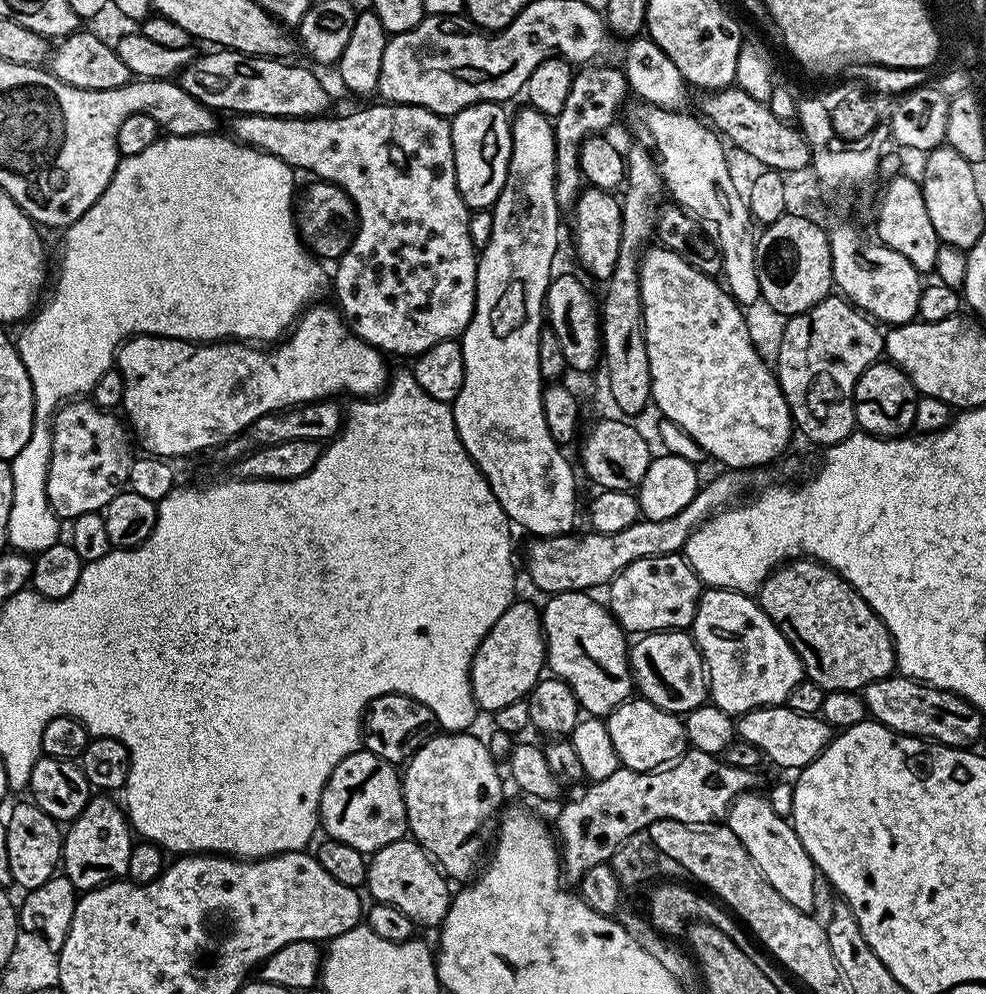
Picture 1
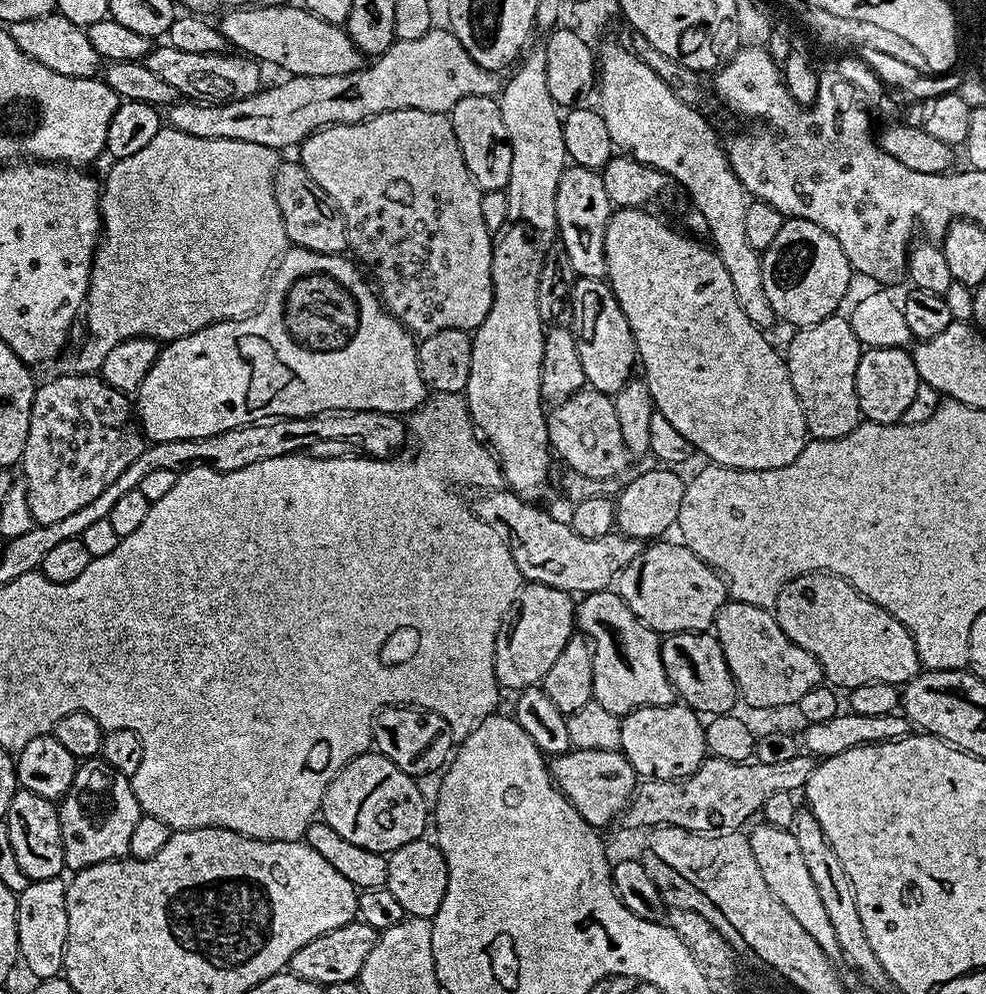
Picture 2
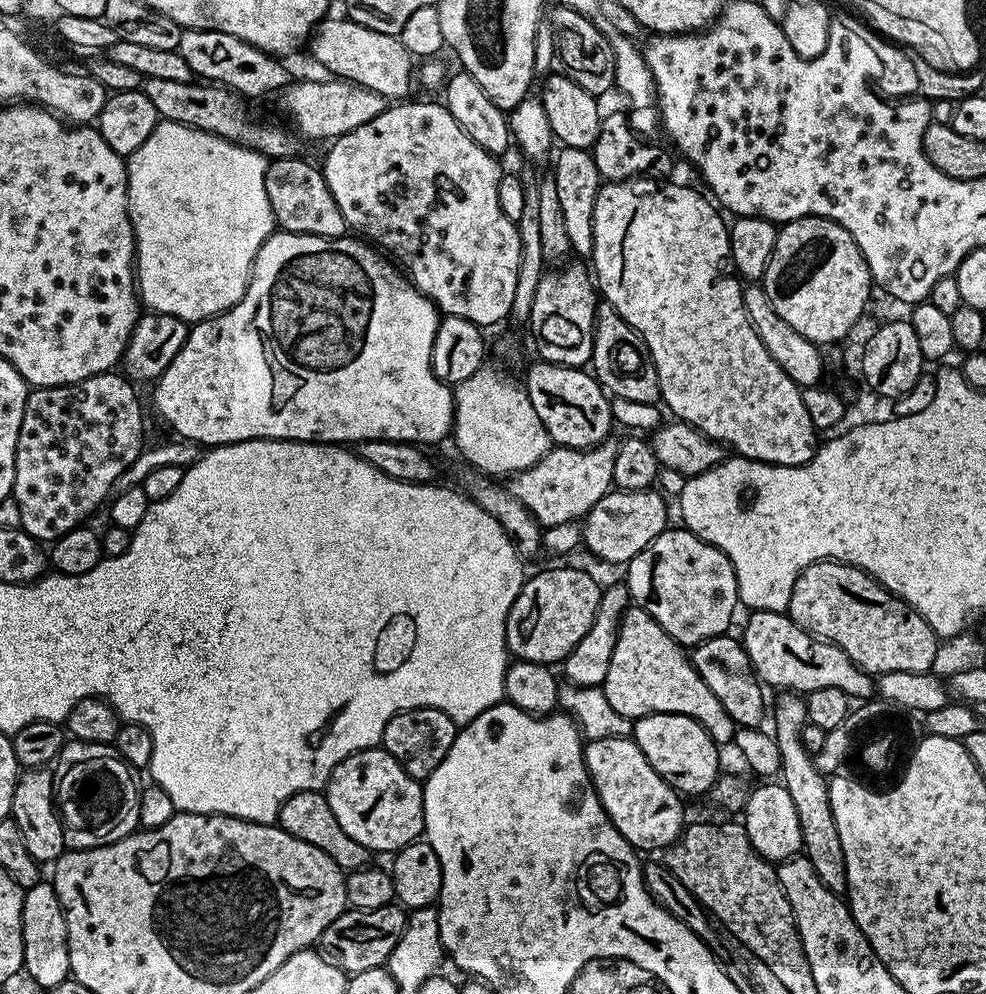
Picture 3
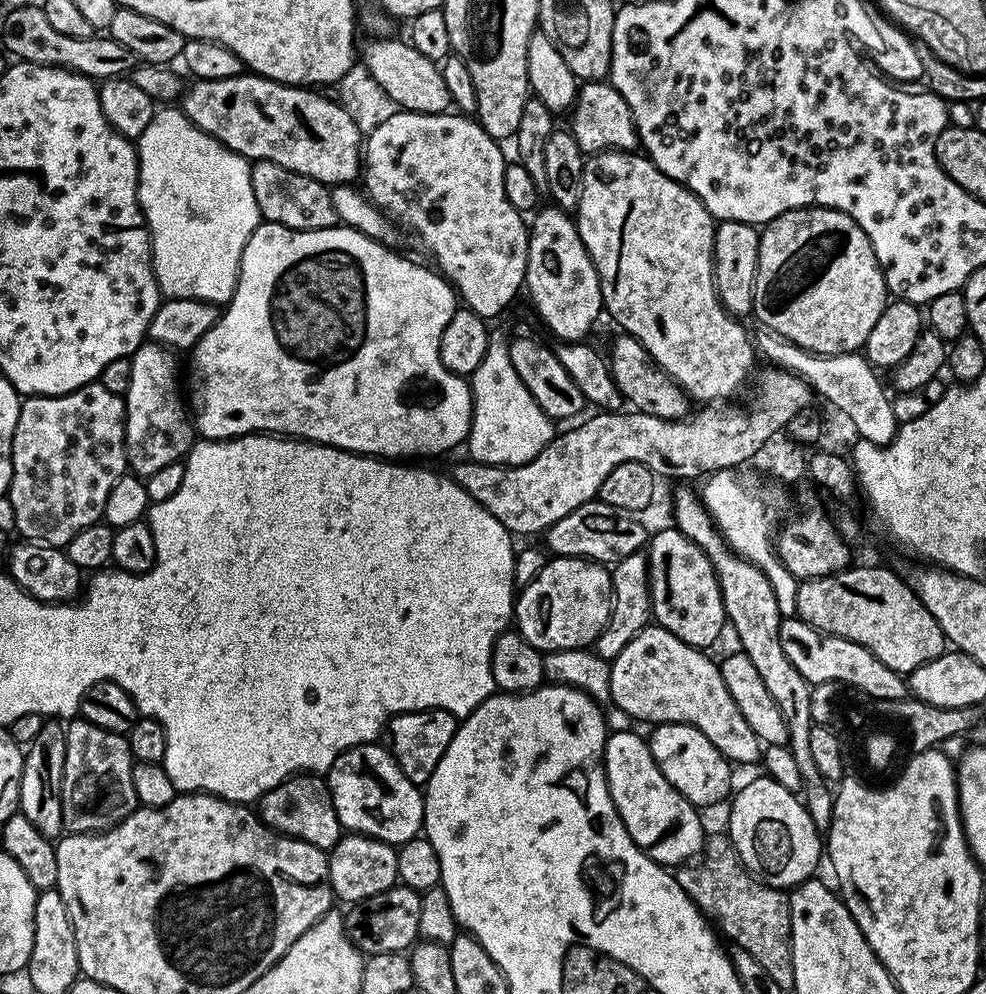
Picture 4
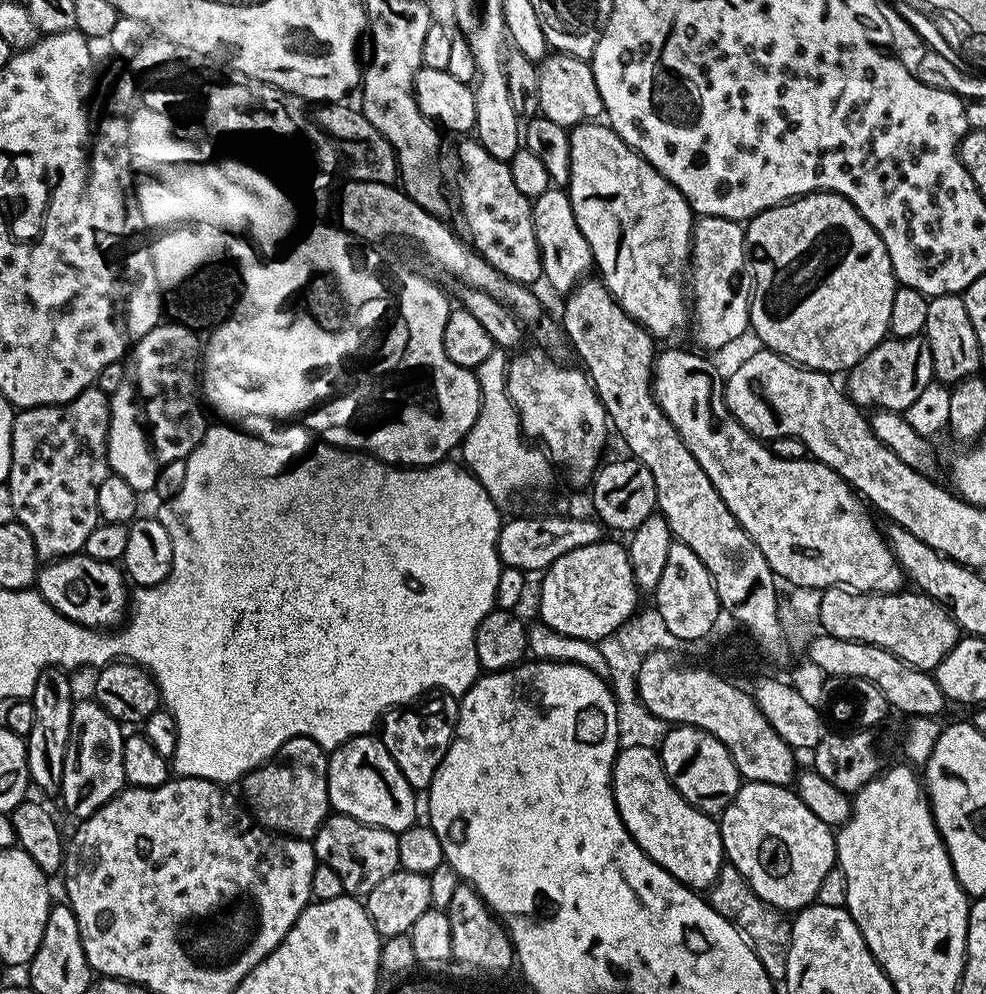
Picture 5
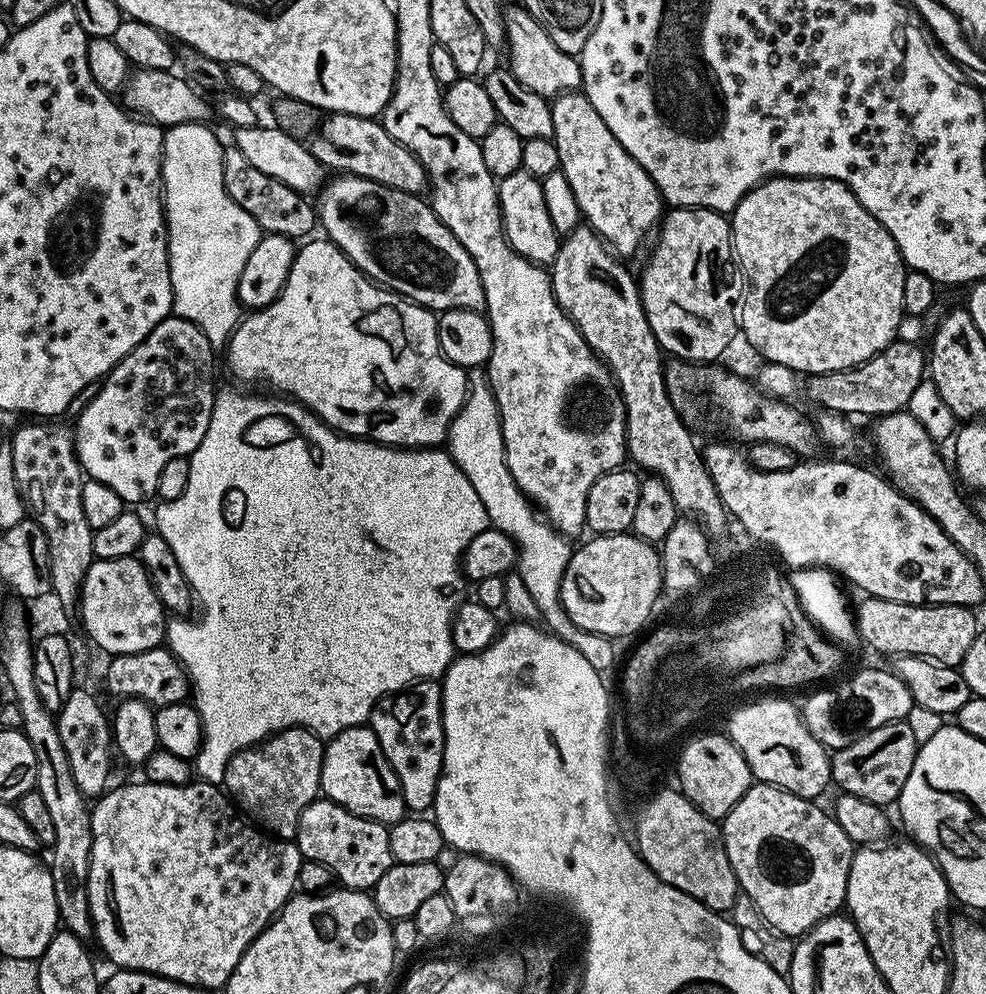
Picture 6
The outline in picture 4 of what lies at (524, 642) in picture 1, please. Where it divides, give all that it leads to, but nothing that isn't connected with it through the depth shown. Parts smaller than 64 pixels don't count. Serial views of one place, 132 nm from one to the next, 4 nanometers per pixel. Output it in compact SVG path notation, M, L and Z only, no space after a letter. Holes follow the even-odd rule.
M558 556L549 559L545 563L544 568L538 574L538 578L534 578L534 582L530 582L519 593L520 597L514 600L514 628L520 633L522 638L526 638L526 642L530 642L530 646L534 646L538 651L545 654L557 651L561 648L588 648L595 645L597 638L602 634L602 630L606 626L606 622L612 613L612 574L605 565L594 560L583 560L581 556Z

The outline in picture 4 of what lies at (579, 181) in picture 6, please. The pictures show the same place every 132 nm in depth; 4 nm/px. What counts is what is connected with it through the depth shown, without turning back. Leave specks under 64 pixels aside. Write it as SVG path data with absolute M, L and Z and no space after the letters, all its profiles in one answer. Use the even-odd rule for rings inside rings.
M613 150L610 152L597 152L589 155L584 162L584 173L582 174L582 194L574 209L574 219L576 229L590 254L590 258L596 267L596 273L600 279L600 289L604 299L603 311L608 312L621 324L623 331L632 336L635 340L640 340L642 346L658 362L658 366L668 374L672 381L685 392L693 401L700 402L724 402L732 396L746 381L753 375L752 352L754 356L754 340L743 328L741 321L733 316L731 312L725 312L723 304L720 303L720 295L716 293L716 263L712 261L714 254L714 238L716 237L717 221L706 210L706 206L695 196L690 189L683 184L674 182L662 170L658 170L656 165L648 159L647 155L632 156L628 150Z

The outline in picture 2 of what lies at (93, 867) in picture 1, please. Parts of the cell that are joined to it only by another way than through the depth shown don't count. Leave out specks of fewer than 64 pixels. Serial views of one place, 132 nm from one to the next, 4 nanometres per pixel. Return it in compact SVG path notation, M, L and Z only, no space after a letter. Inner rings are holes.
M99 758L85 759L77 767L74 782L62 800L60 829L65 865L69 869L79 870L98 862L121 859L122 854L128 852L128 843L141 814L140 802L132 792L129 777Z

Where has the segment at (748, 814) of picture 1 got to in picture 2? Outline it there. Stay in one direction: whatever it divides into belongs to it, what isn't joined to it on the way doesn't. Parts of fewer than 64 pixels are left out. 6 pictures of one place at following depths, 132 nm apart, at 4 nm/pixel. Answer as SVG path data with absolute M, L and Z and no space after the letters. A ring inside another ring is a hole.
M760 822L753 832L747 833L747 837L754 850L754 858L758 858L758 866L762 869L762 878L766 878L766 886L770 886L770 890L774 890L778 902L782 902L786 906L786 910L790 910L790 914L794 914L794 918L798 918L798 922L805 928L806 934L810 934L810 938L814 938L814 942L818 942L818 946L822 946L824 953L830 958L835 957L840 952L840 943L834 934L834 925L830 922L829 915L826 914L826 906L822 906L818 886L814 886L814 878L810 878L810 870L806 867L805 859L802 858L802 850L798 847L798 838L790 830L773 828L767 822Z

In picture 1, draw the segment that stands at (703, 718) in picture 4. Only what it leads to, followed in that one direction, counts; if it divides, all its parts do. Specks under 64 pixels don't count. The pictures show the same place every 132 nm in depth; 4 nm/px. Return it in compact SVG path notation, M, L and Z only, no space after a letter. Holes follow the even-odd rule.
M587 591L553 592L545 599L546 668L555 679L568 683L589 717L606 718L634 692L630 640L611 611L592 596Z

